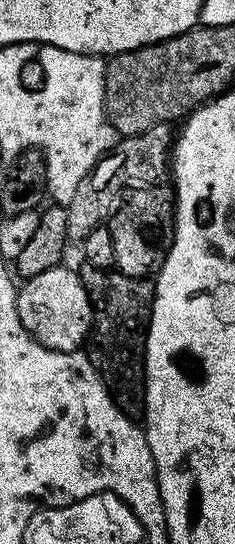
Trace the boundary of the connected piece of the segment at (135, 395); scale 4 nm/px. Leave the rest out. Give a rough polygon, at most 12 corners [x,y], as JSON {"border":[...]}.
{"border":[[87,264],[92,364],[129,418],[144,412],[153,279]]}

